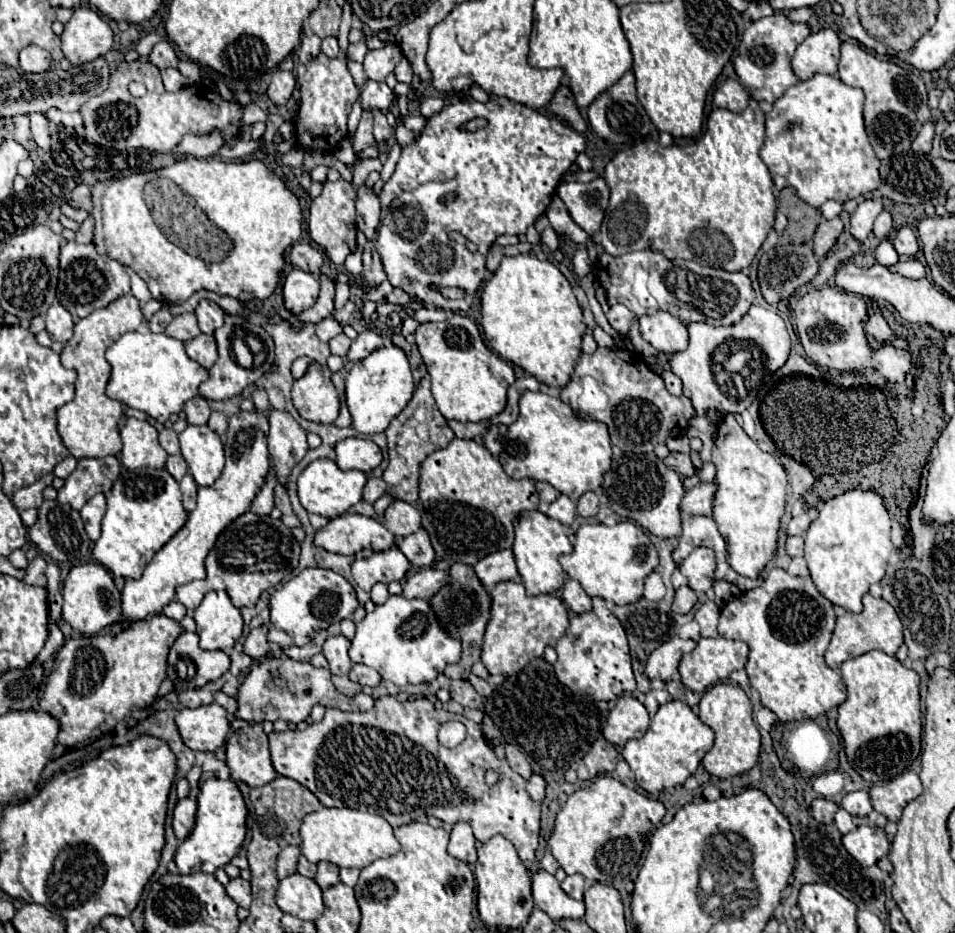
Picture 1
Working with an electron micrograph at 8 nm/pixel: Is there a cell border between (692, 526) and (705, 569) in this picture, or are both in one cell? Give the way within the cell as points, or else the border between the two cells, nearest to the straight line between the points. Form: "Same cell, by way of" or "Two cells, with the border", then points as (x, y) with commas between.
Two cells, with the border (678, 567), (681, 561), (686, 559), (693, 549), (702, 546), (710, 547), (716, 555), (715, 581)

